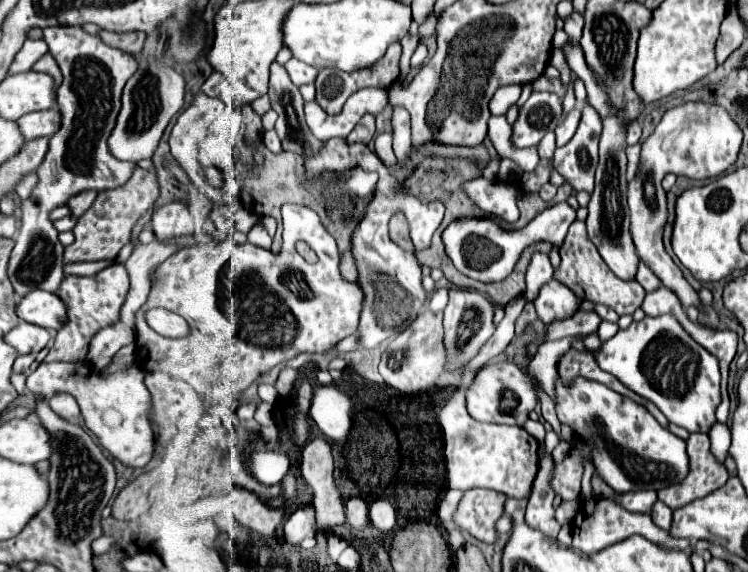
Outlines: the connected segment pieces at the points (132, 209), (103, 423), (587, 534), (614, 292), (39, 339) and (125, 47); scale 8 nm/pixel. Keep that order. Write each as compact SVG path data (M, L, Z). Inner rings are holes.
M141 167L135 169L133 177L117 189L107 189L101 191L95 199L95 203L91 205L91 209L79 217L73 235L75 241L65 247L63 259L65 261L97 261L97 259L115 259L119 249L123 245L129 243L131 237L131 229L137 223L137 219L155 203L159 195L159 185L157 179L151 171L143 171Z
M41 363L33 373L27 375L27 389L43 399L49 399L55 393L69 393L75 397L81 409L81 417L85 419L85 425L91 433L97 435L99 443L125 467L145 467L149 459L153 457L155 449L155 439L153 439L153 429L151 429L151 395L147 387L143 387L143 371L139 367L129 367L125 371L117 371L111 375L95 373L91 367L85 363Z
M591 497L591 499L583 501L581 503L581 509L577 511L577 515L573 519L571 529L573 529L573 547L577 551L585 553L585 555L591 555L595 551L601 551L603 547L609 547L611 543L623 541L623 539L627 539L627 537L631 537L635 533L647 537L653 543L663 543L665 547L671 547L671 549L681 549L681 551L693 549L687 539L671 539L663 529L655 527L655 523L651 521L651 515L627 511L617 501L603 499L603 497Z
M573 221L571 223L569 233L567 233L565 243L559 249L559 253L561 253L561 265L555 271L555 279L565 283L579 299L589 299L589 301L595 301L595 303L603 303L603 305L611 307L613 311L617 311L619 315L633 315L635 309L641 307L643 297L645 297L645 289L637 281L619 279L605 265L605 261L597 253L597 247L587 237L583 221Z
M19 323L5 335L5 339L11 347L15 347L19 355L27 355L27 353L39 353L49 343L51 335L41 327L31 327L31 323Z
M99 31L99 39L103 43L107 43L109 47L115 47L115 49L121 49L125 53L131 53L135 55L135 51L139 51L139 47L143 45L143 39L147 35L145 33L109 33L109 31Z

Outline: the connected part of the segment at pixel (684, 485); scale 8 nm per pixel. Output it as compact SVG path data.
M691 433L687 439L689 473L687 477L673 485L657 491L657 497L671 509L683 507L695 499L709 495L711 491L723 487L729 479L725 465L717 463L709 451L709 437L705 433Z

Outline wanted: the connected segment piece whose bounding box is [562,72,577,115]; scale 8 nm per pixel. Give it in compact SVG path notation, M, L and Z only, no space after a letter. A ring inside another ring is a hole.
M572 72L571 74L571 80L569 84L567 85L567 92L564 98L562 99L562 105L563 105L563 114L567 115L569 111L573 110L575 107L575 96L573 92L573 81L577 78L577 75Z

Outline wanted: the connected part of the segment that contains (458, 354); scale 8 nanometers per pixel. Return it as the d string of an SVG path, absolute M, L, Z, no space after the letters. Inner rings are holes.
M451 289L449 291L449 303L445 307L445 317L443 317L443 345L445 345L445 371L453 373L463 369L485 345L485 341L493 335L495 325L493 325L493 303L489 297L477 293L477 291L465 291L465 289Z

